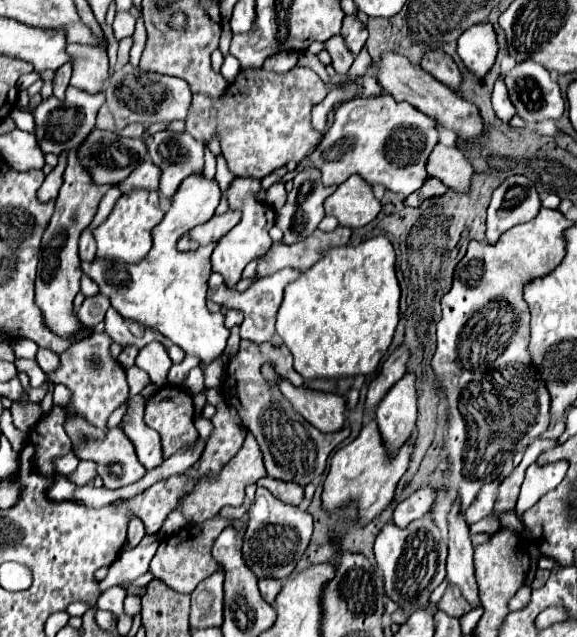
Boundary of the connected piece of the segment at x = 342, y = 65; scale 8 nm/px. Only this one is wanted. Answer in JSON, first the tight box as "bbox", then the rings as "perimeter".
{"bbox":[325,35,355,75],"perimeter":[[[335,35],[335,37],[331,37],[331,41],[325,41],[325,49],[327,49],[327,53],[333,59],[333,69],[339,75],[345,75],[349,71],[349,67],[351,67],[351,63],[353,63],[355,57],[347,49],[343,37],[341,35]]]}

